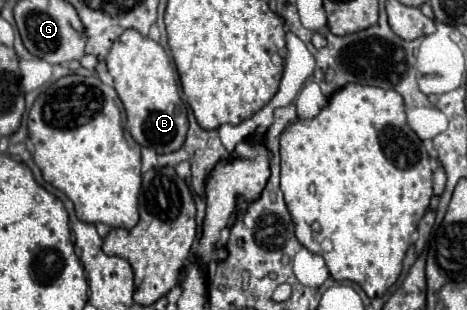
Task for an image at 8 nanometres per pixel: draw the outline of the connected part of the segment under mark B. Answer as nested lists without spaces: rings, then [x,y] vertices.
[[[126,30],[114,42],[106,64],[110,76],[114,78],[114,90],[124,104],[126,126],[132,138],[140,146],[152,148],[158,154],[176,152],[176,148],[184,144],[184,136],[188,132],[188,114],[178,94],[174,66],[164,48],[136,30]]]

